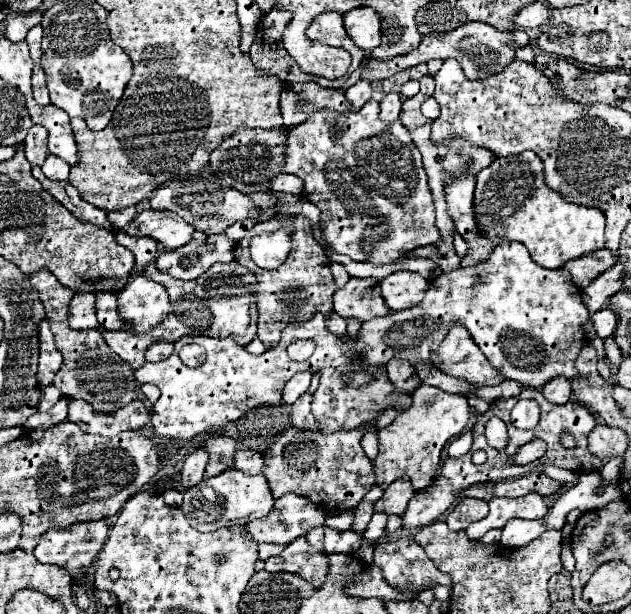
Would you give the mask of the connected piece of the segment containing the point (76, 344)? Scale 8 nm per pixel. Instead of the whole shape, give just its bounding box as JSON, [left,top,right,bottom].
[30,270,138,412]

